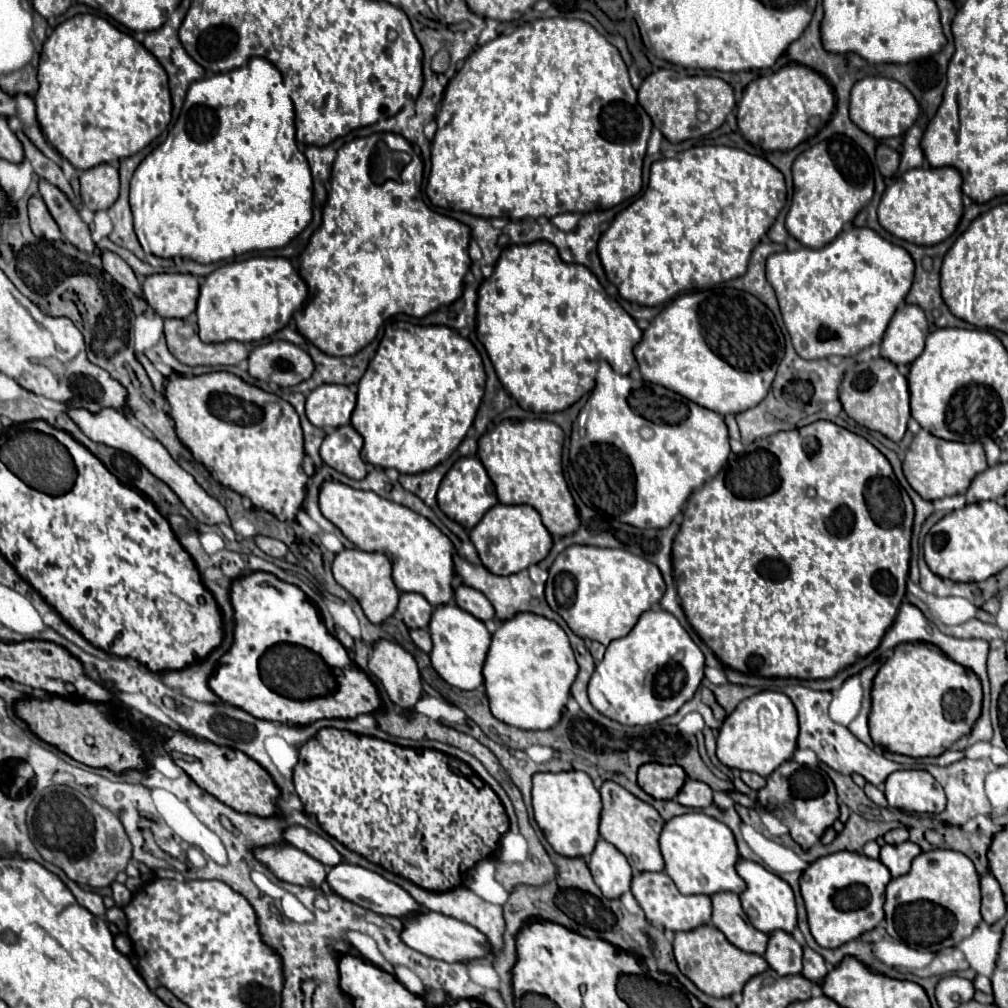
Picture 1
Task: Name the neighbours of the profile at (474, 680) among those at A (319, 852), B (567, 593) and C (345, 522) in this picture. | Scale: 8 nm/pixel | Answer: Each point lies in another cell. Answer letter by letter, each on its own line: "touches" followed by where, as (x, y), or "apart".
A: apart
B: apart
C: touches (442, 603)

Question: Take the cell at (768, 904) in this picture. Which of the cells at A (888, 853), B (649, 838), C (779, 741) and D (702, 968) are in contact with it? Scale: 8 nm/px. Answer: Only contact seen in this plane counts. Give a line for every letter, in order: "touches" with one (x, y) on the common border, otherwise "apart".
A: apart
B: apart
C: apart
D: apart

